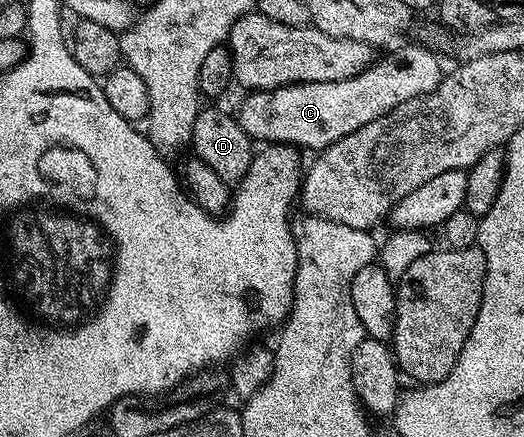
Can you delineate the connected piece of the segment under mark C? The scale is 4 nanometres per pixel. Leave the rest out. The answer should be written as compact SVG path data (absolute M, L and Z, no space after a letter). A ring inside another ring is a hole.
M428 45L400 46L393 48L398 50L390 49L390 54L382 62L380 59L375 68L359 72L354 78L338 82L295 82L278 90L246 93L235 109L237 122L243 132L261 144L295 146L312 152L325 150L353 130L363 128L363 124L371 124L371 120L382 114L382 107L392 108L411 96L430 94L441 82L443 69ZM377 98L382 107L377 107Z

